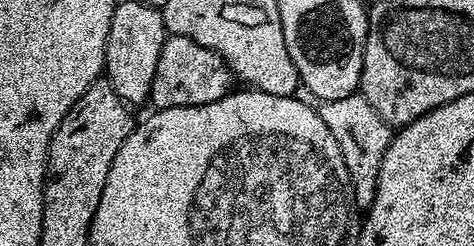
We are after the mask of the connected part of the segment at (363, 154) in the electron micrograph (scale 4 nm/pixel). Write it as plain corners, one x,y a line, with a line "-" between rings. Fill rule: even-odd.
300,84
295,89
293,97
296,100
302,100
312,110
316,110
331,135
338,141
343,159
346,161
346,170
351,176
356,207
366,210
376,195
378,168
381,166
382,156
385,155
386,148
389,146
392,128
378,116
374,108
370,107
369,102
358,92
340,100
322,101
320,97
314,95
314,92
311,92
310,88

